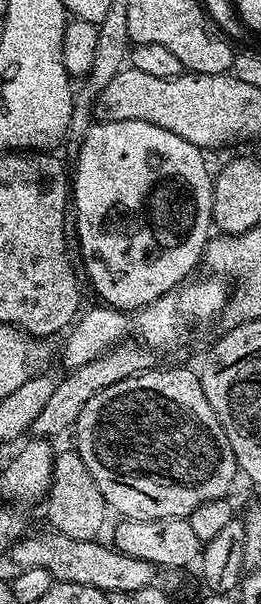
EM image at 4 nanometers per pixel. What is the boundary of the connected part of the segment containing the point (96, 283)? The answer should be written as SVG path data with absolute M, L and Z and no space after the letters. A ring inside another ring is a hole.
M94 122L87 130L75 161L77 173L71 176L71 203L77 209L77 238L81 244L81 256L85 259L85 272L93 283L93 288L102 296L104 303L110 308L122 310L140 310L151 302L155 302L163 294L174 291L178 286L186 283L194 275L193 267L202 263L205 255L205 245L211 239L213 228L213 176L211 168L205 165L206 153L191 142L179 138L179 134L171 134L171 130L163 130L159 126L151 126L151 122Z

